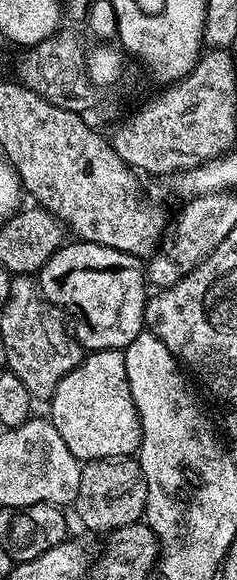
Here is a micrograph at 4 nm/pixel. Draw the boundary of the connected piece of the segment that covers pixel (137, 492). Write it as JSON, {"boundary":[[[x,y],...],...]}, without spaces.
{"boundary":[[[130,455],[85,462],[80,475],[80,491],[72,502],[72,509],[78,512],[79,519],[88,528],[103,534],[141,522],[146,511],[146,484],[142,464]]]}

